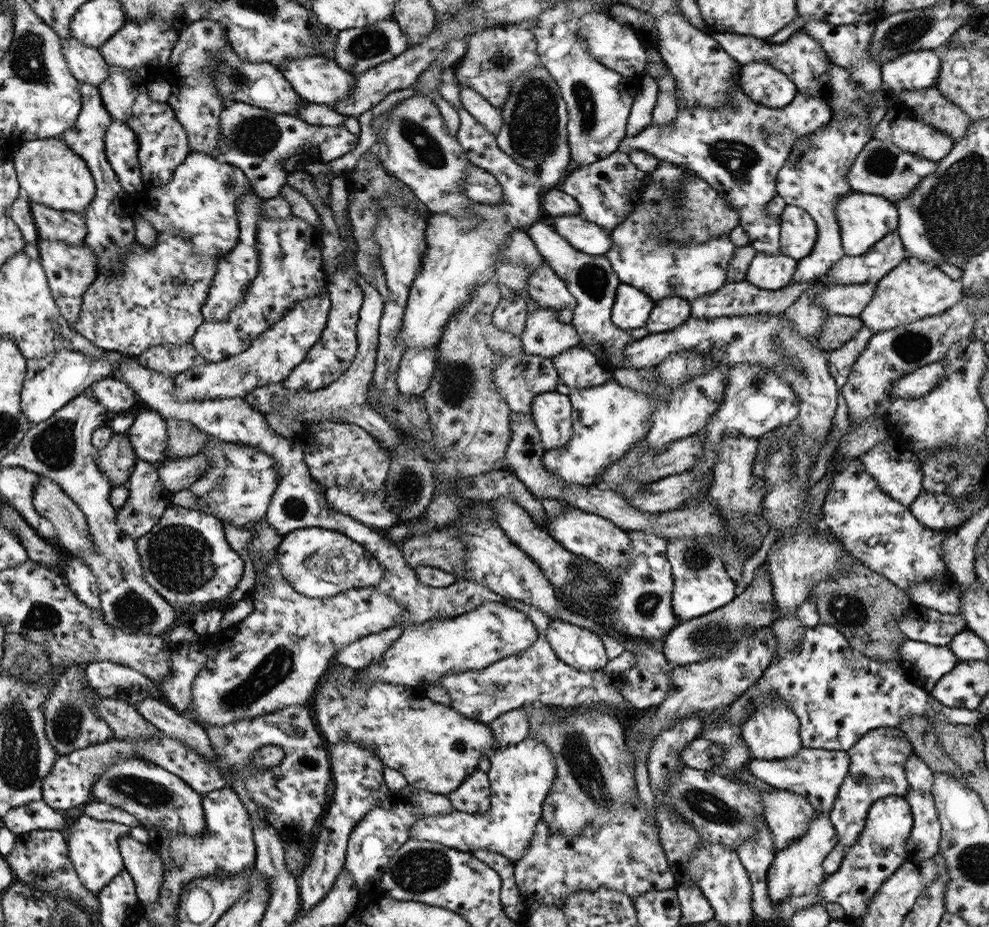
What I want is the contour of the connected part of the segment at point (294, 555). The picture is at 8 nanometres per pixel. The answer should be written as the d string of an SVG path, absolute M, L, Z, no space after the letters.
M301 528L280 539L280 563L293 588L310 598L329 599L351 588L376 587L383 580L382 565L358 541L328 528Z

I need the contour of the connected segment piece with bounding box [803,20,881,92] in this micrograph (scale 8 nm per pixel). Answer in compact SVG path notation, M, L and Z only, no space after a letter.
M809 20L806 21L803 30L826 51L832 64L851 71L853 79L863 84L868 92L881 88L881 65L871 60L867 50L875 31L874 22L862 21L836 26L826 21Z

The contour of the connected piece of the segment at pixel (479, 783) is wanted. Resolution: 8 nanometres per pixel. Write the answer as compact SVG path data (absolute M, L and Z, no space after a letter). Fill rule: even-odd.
M474 769L466 780L447 796L454 809L468 814L484 814L490 810L490 782L486 772Z

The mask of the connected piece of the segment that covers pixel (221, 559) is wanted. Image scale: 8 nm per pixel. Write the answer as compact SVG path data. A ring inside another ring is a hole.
M172 503L153 530L136 540L145 577L181 613L188 608L226 600L244 574L244 560L225 541L222 520L208 512Z

